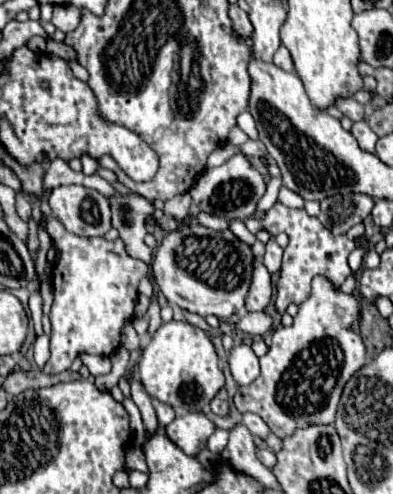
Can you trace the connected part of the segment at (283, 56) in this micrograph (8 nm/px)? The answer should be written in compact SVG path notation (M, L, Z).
M281 45L279 49L277 49L277 53L273 55L273 63L277 65L277 67L281 67L283 71L293 71L293 61L291 61L291 55L289 55L289 51Z

